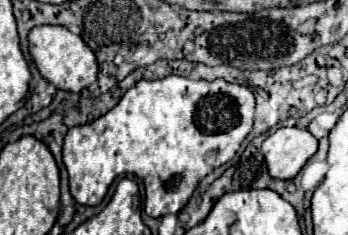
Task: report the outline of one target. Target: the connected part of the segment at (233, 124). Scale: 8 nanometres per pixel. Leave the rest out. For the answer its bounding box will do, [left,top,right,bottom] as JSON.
[62,76,256,218]

